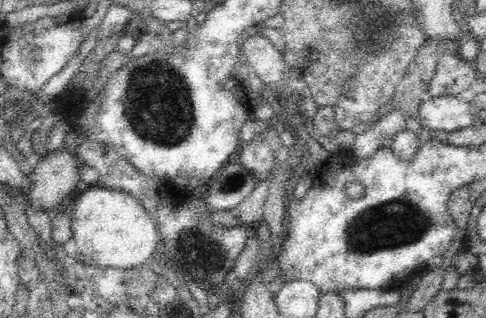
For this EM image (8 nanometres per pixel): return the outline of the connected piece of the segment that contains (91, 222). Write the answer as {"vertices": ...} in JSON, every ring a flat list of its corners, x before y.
{"vertices":[[89,187,79,197,73,212,71,232,73,239,85,257,85,263,99,267,131,269,147,263,160,245,156,223,133,195,103,187]]}

